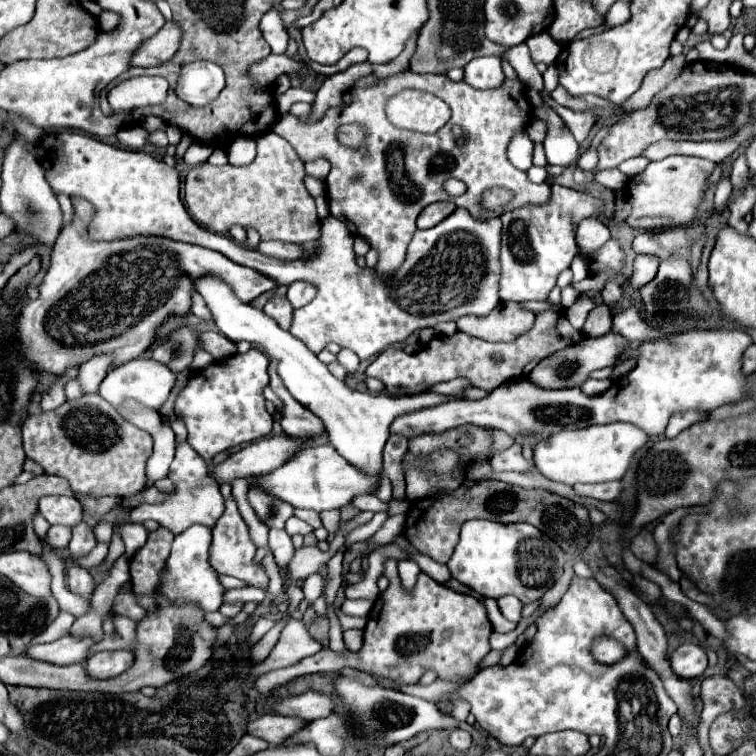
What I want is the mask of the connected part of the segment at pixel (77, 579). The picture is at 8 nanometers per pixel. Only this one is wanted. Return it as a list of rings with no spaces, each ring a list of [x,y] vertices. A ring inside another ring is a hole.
[[[71,567],[71,569],[67,569],[67,585],[69,585],[71,593],[81,595],[81,597],[91,597],[93,589],[95,589],[93,577],[83,567]]]

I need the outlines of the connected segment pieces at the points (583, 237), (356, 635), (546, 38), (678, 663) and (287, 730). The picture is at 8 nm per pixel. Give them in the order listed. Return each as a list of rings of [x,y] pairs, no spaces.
[[[583,219],[577,227],[577,241],[583,245],[583,255],[593,255],[611,237],[607,225],[599,219]]]
[[[355,629],[343,631],[343,641],[349,651],[359,651],[359,647],[363,645],[363,631],[355,631]]]
[[[549,33],[533,35],[525,43],[531,47],[531,57],[533,57],[535,63],[553,65],[555,59],[557,59],[557,55],[559,55],[559,51],[561,51],[561,45],[555,43],[555,39],[551,39]]]
[[[685,643],[671,653],[671,667],[683,679],[699,677],[707,669],[707,653],[693,643]]]
[[[263,715],[249,723],[247,733],[257,735],[265,739],[271,745],[281,745],[285,743],[295,731],[301,731],[307,725],[305,719],[295,719],[295,717],[283,717],[283,715]]]

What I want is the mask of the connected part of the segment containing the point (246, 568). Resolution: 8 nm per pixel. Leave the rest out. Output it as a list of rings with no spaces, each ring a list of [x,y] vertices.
[[[233,497],[225,499],[225,511],[223,515],[217,519],[217,525],[213,527],[213,545],[211,545],[211,565],[221,573],[221,575],[235,575],[243,581],[247,581],[253,587],[263,587],[267,589],[267,575],[265,569],[257,563],[253,563],[255,557],[255,545],[249,537],[249,529],[243,521],[243,517],[239,515],[237,503]]]

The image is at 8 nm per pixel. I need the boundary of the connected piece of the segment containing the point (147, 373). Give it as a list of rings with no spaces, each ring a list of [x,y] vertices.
[[[133,359],[129,363],[123,363],[123,365],[117,365],[113,367],[107,377],[103,379],[101,387],[99,387],[99,395],[103,399],[107,399],[113,407],[119,407],[125,399],[135,399],[151,409],[161,409],[161,405],[167,401],[169,397],[169,391],[173,389],[177,381],[177,373],[173,373],[171,369],[167,369],[167,365],[155,361],[155,359]]]

